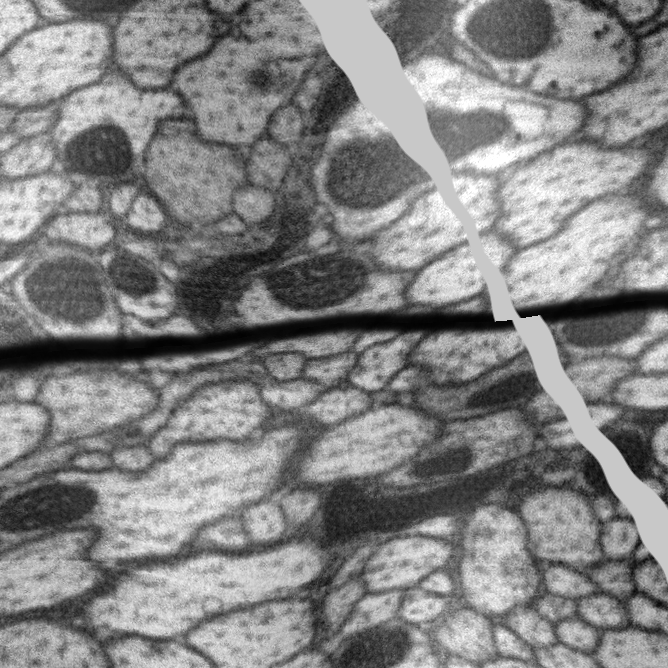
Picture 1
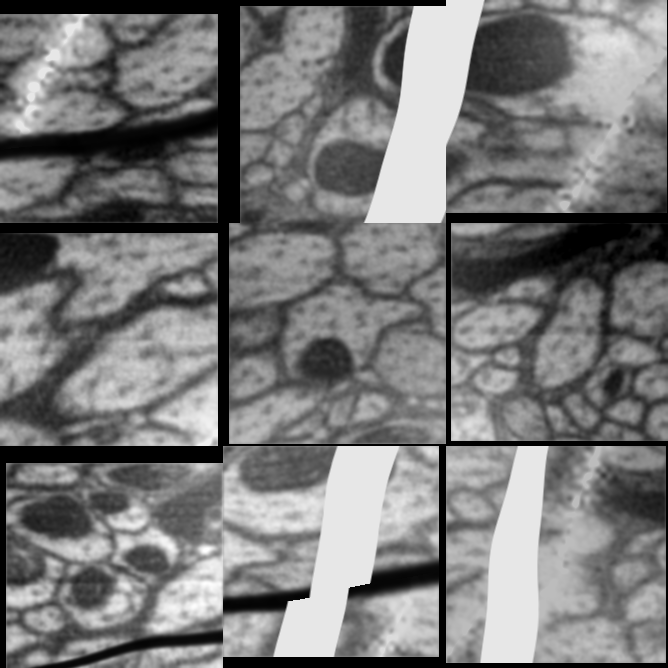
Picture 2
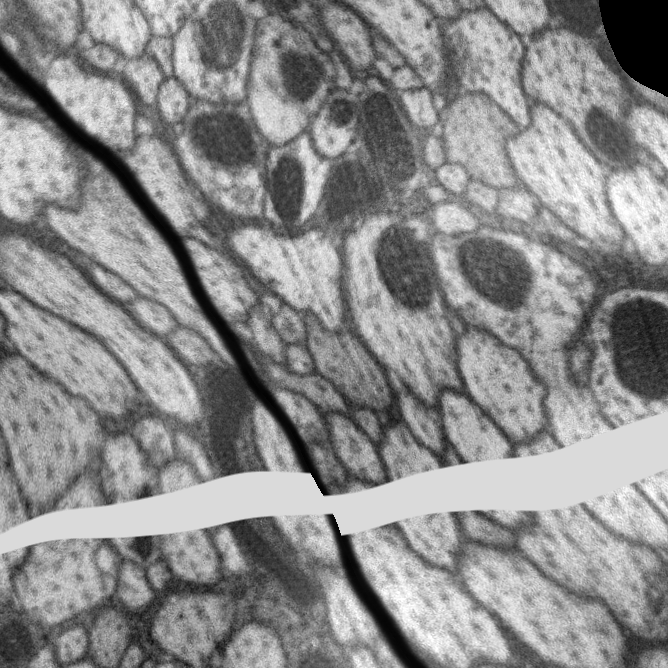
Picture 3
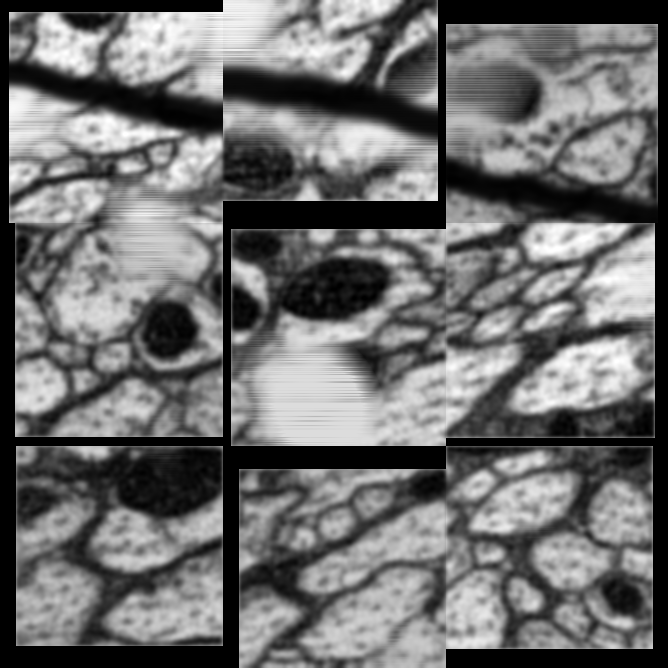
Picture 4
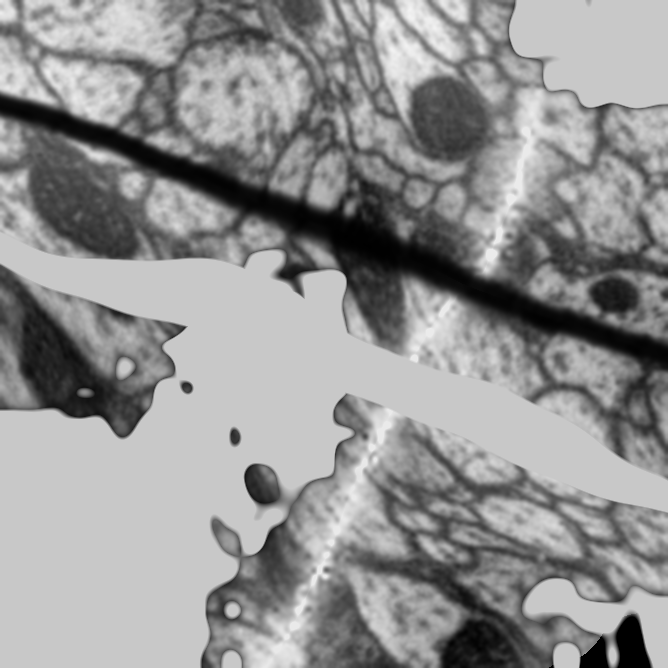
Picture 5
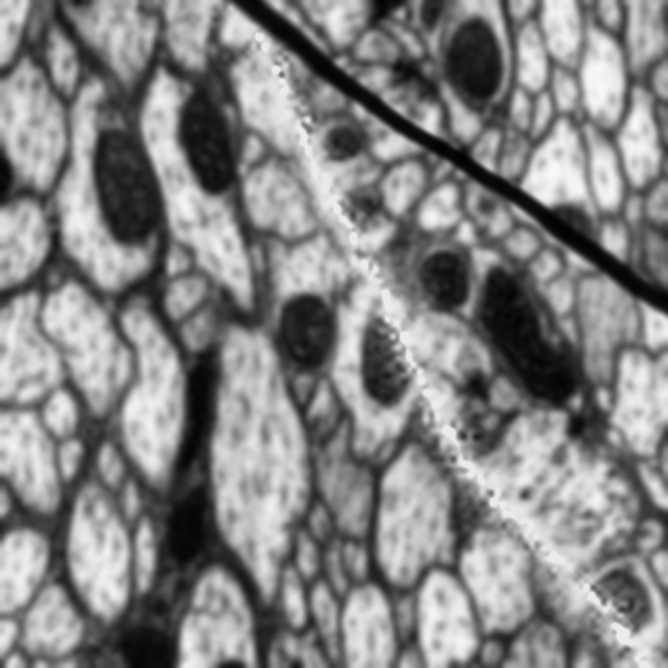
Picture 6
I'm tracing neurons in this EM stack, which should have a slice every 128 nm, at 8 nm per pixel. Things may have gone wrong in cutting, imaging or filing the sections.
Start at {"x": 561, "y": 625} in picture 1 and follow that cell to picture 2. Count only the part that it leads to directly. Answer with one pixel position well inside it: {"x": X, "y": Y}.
{"x": 627, "y": 410}

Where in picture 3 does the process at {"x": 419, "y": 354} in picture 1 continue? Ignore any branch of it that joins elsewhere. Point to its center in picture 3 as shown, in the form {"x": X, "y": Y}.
{"x": 453, "y": 631}

